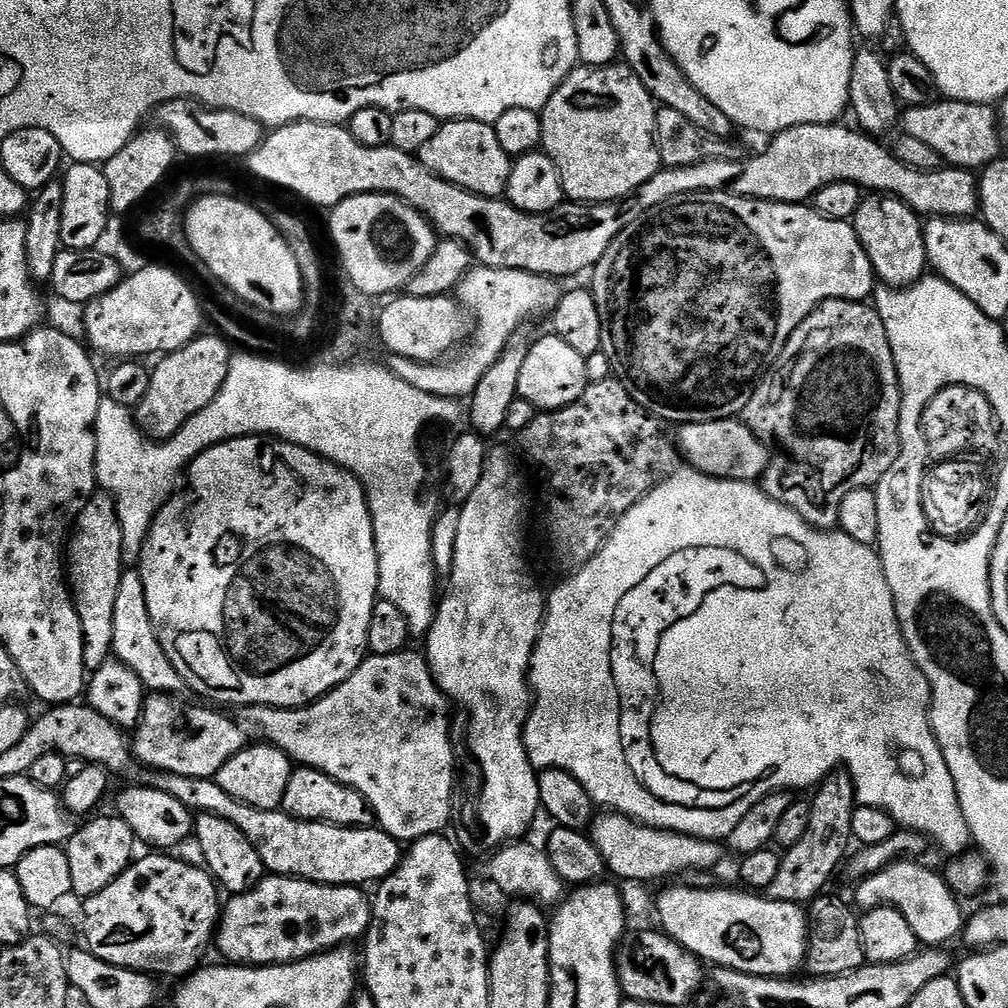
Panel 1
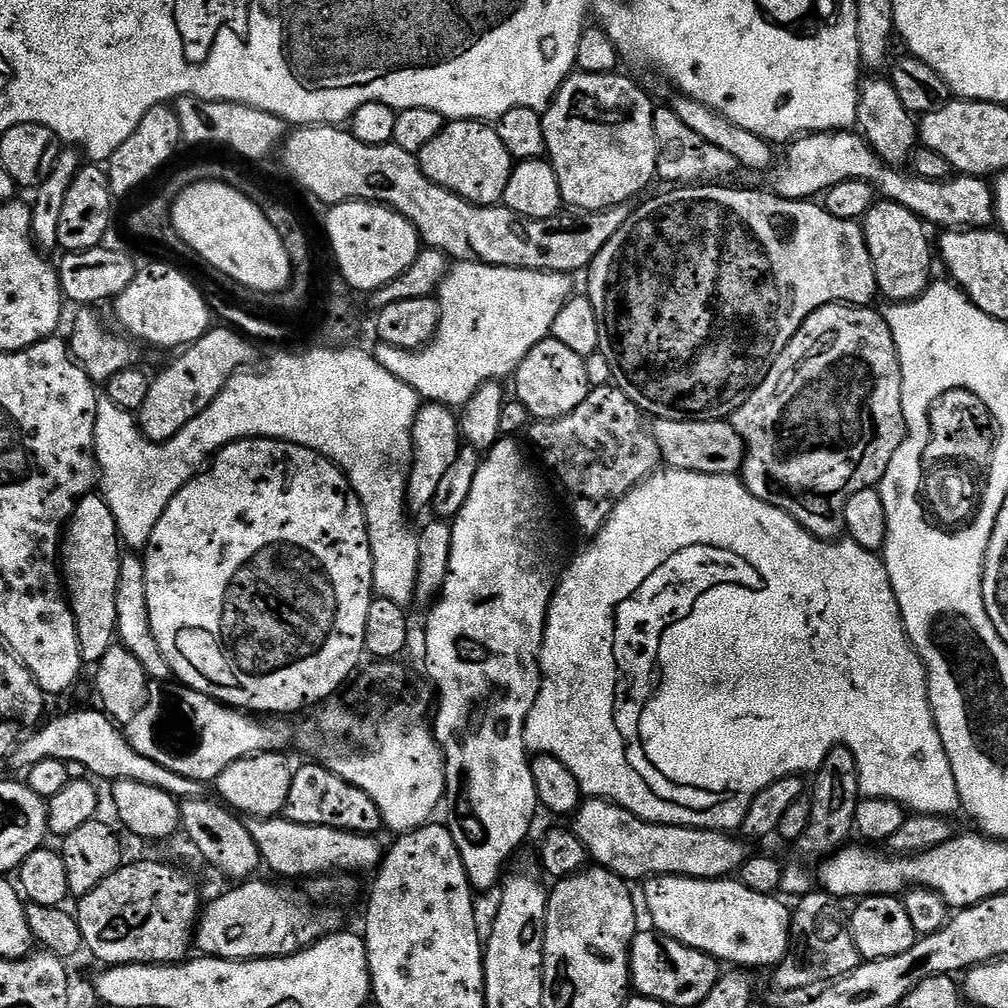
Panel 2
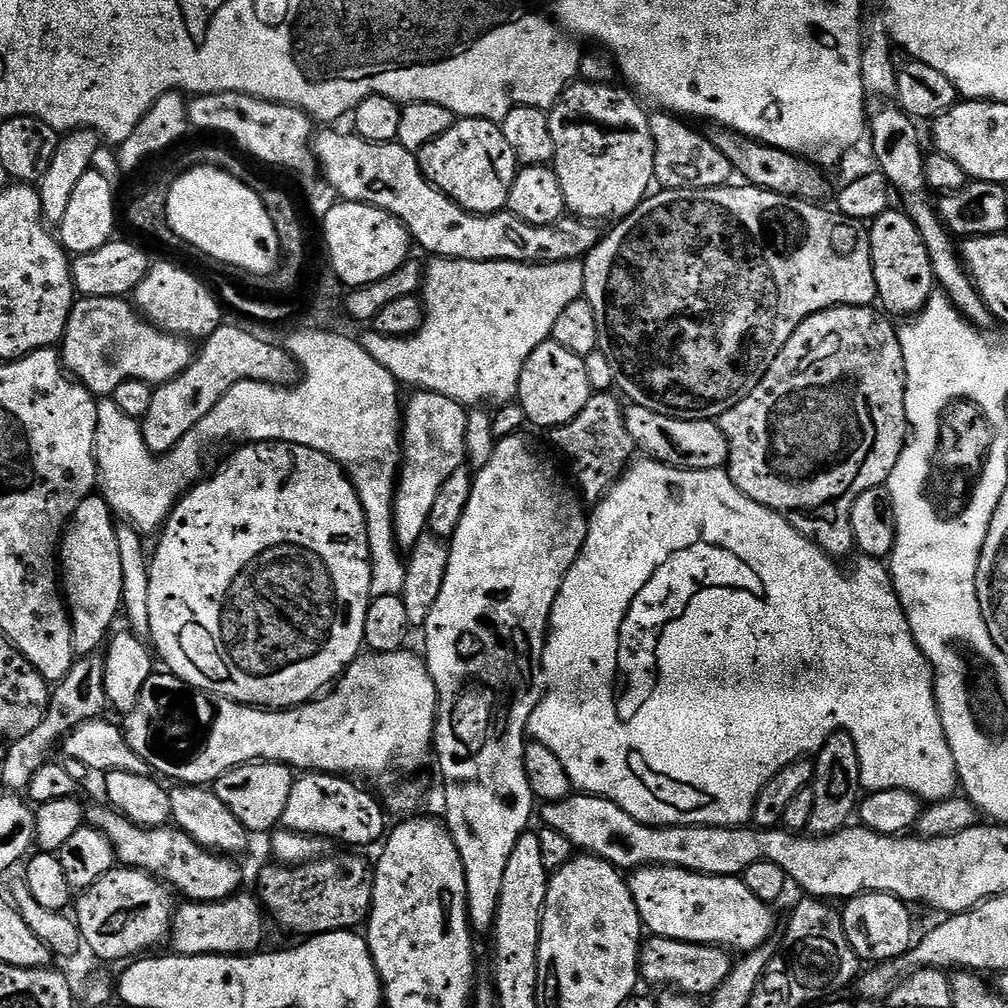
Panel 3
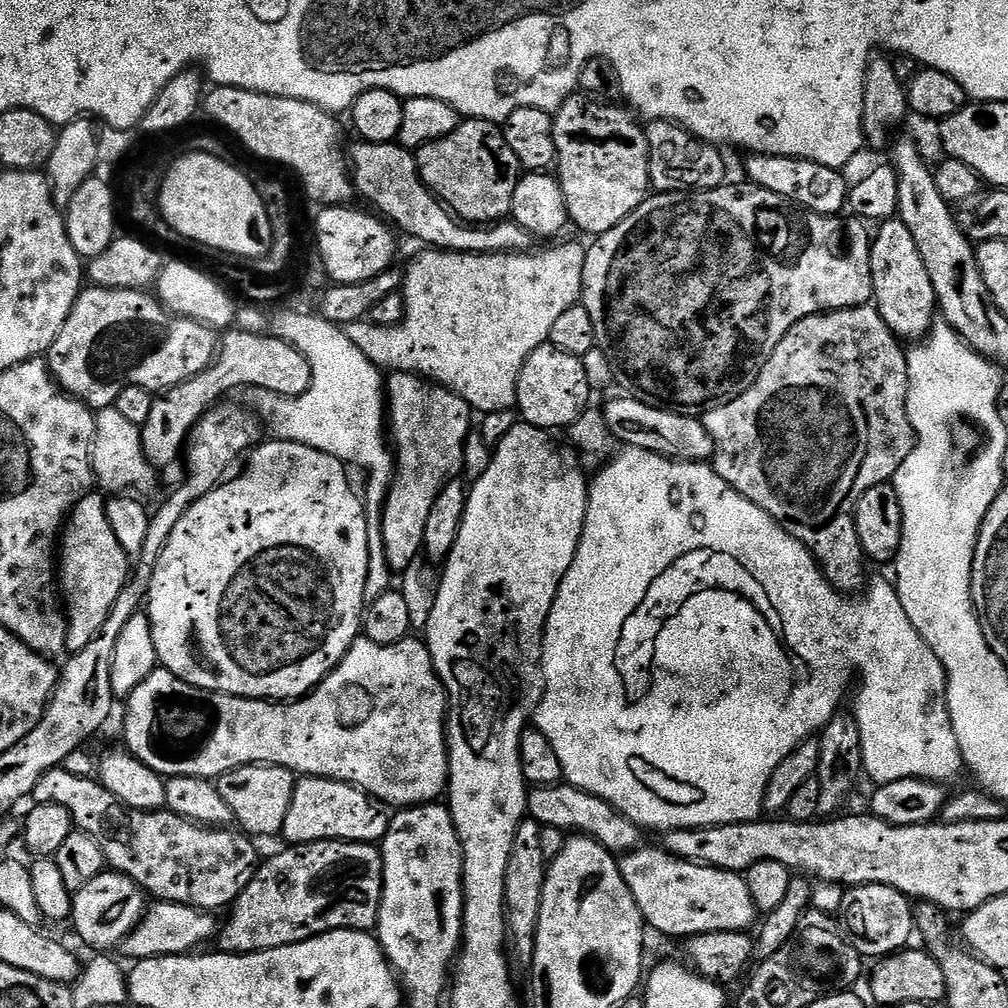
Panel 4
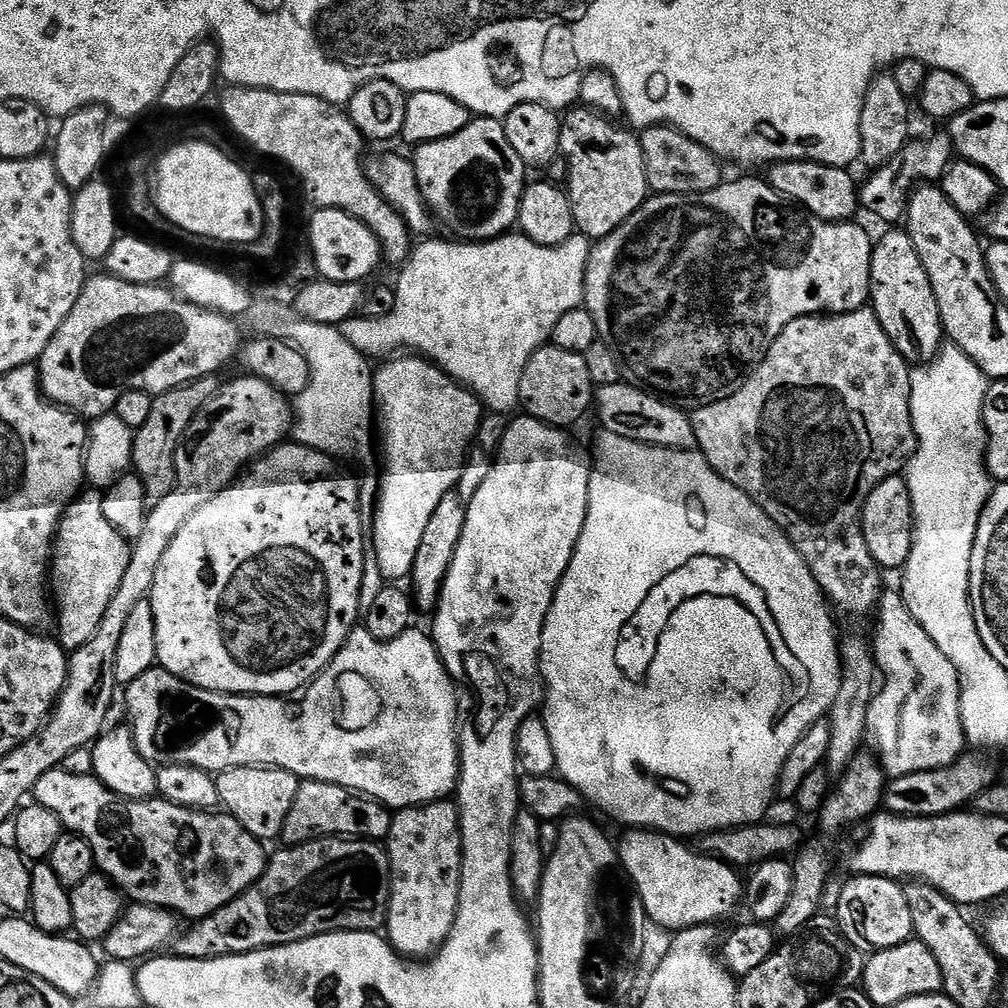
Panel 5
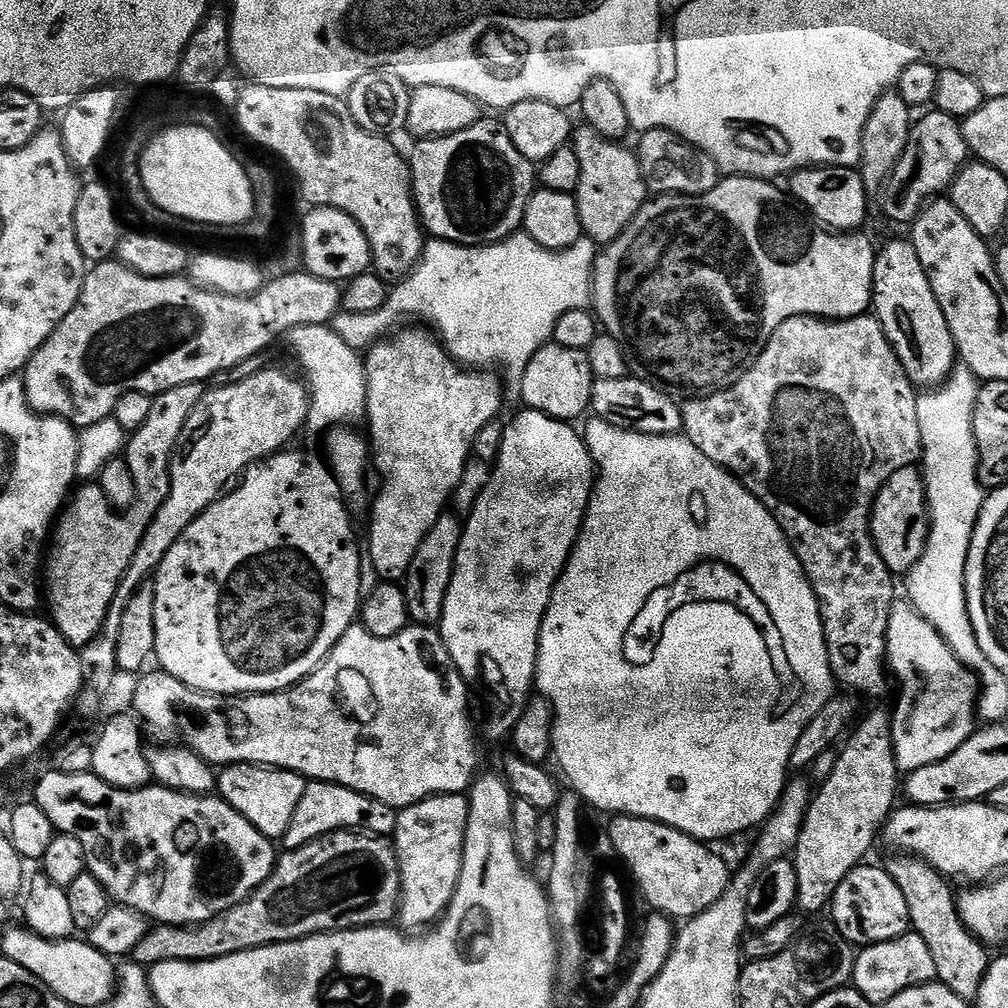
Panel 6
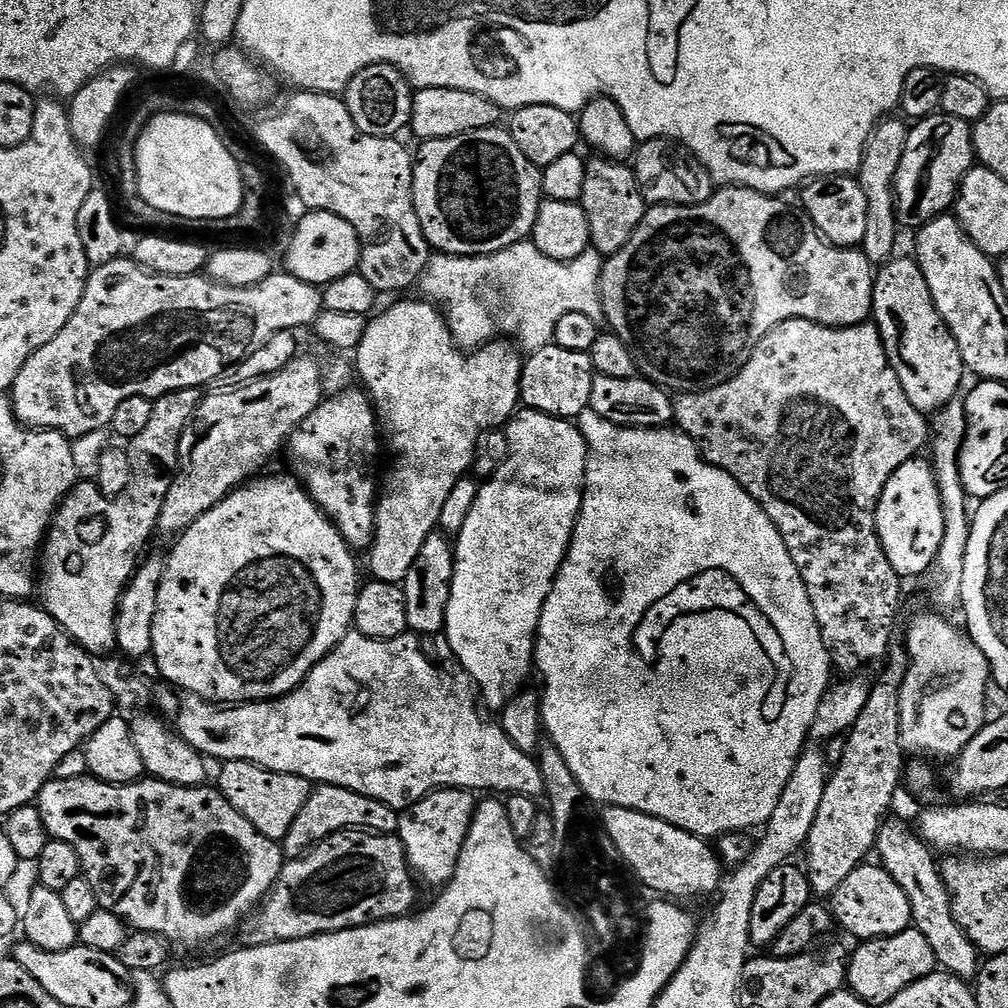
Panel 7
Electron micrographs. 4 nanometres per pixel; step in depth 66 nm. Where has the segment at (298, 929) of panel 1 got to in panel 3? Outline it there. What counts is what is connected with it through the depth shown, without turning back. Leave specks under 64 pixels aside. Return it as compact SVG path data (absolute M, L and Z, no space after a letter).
M237 894L209 904L184 902L175 909L170 933L171 951L178 956L234 956L252 954L268 932L266 909L255 895Z

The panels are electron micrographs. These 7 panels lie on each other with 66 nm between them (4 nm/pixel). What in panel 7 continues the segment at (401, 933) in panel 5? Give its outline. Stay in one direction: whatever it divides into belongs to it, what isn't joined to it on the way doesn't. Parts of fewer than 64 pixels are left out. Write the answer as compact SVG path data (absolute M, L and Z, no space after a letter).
M437 788L399 813L398 835L408 856L408 866L421 881L443 886L452 879L460 851L476 817L477 803L477 797L467 788Z

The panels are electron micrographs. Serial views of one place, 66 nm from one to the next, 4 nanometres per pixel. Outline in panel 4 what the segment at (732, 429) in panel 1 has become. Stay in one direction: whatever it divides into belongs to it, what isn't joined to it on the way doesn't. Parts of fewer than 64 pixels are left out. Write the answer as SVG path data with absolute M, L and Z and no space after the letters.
M620 394L617 400L603 405L602 411L613 437L621 445L657 452L658 455L666 456L670 460L689 460L692 464L712 459L714 442L704 428L703 419L683 416L680 412L671 412L664 407L655 408L644 400L637 400L631 394Z

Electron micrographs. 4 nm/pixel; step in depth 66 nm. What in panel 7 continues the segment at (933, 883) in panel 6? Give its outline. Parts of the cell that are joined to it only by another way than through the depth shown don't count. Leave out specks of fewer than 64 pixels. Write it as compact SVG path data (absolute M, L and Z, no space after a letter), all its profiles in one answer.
M890 816L879 830L874 850L881 867L902 887L902 892L909 899L912 928L920 931L933 958L940 963L937 965L960 980L975 981L982 963L982 953L974 946L974 942L970 942L970 938L954 918L951 896L931 847L920 839L913 827L911 830L906 821Z

